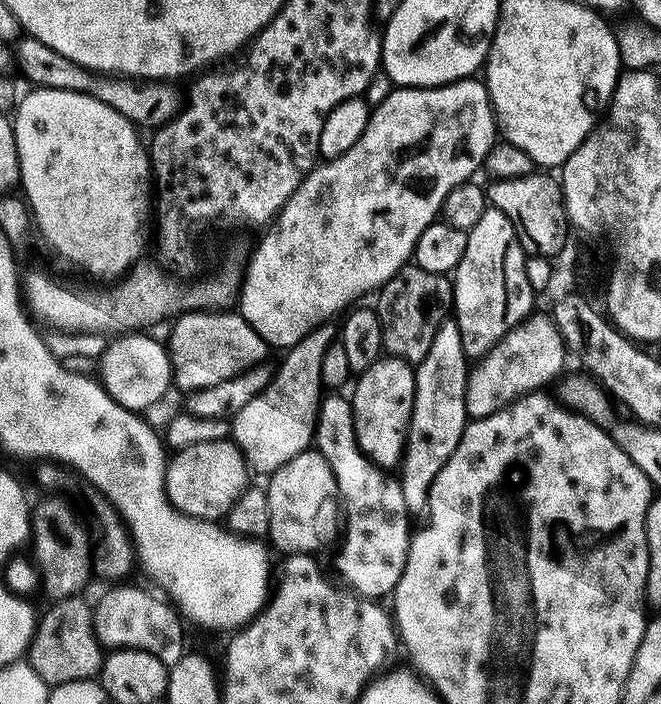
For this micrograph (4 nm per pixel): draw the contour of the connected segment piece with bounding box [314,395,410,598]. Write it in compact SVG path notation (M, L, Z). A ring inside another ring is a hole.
M347 395L323 397L314 444L326 462L330 462L339 495L342 498L344 495L344 512L348 515L344 524L344 545L336 556L336 568L361 595L387 597L395 592L398 578L402 578L410 539L410 513L406 498L402 498L399 479L386 474L385 469L377 468L358 446L352 402Z

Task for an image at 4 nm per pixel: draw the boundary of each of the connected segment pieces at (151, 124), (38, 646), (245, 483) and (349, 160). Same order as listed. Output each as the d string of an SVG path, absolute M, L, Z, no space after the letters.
M27 34L21 35L14 44L14 64L20 67L20 72L29 80L29 85L38 88L53 88L54 90L70 90L81 92L87 96L98 98L98 102L106 102L114 110L125 116L137 129L152 130L171 120L178 110L178 99L164 82L135 82L128 78L119 78L93 72L90 68L82 67L78 62L58 54L46 42Z
M77 594L55 601L51 605L53 608L45 616L43 613L39 621L38 631L30 645L30 663L45 685L91 680L99 677L100 669L104 666L106 652L96 636L94 608L82 597Z
M231 439L198 442L198 446L179 449L167 461L164 488L175 508L199 520L219 521L227 517L236 499L249 487L250 469L240 448Z
M465 78L456 80L453 84L443 84L440 88L401 88L393 87L392 92L378 106L371 109L366 130L362 130L362 138L336 160L317 163L316 167L308 173L308 176L294 190L294 194L286 202L286 206L281 208L280 215L276 217L274 226L269 227L263 233L264 237L256 244L256 249L251 249L246 260L246 267L239 285L240 308L239 315L243 316L248 325L263 338L269 346L276 344L281 350L287 350L304 337L313 328L329 321L334 312L343 313L349 306L355 305L359 296L364 296L367 292L375 293L383 288L384 283L409 263L410 257L415 253L416 243L426 230L441 215L444 199L454 186L471 181L476 171L481 171L488 152L493 144L498 140L498 125L496 114L492 111L492 100L488 97L488 89L483 83L479 84L479 79Z

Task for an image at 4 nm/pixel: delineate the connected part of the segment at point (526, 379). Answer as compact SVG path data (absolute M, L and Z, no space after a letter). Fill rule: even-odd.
M533 314L519 327L512 328L487 355L481 357L480 366L469 373L464 401L471 419L486 418L507 404L522 399L529 392L541 391L545 387L543 384L561 379L566 336L561 329L561 333L556 329L557 321L551 315L548 316Z

